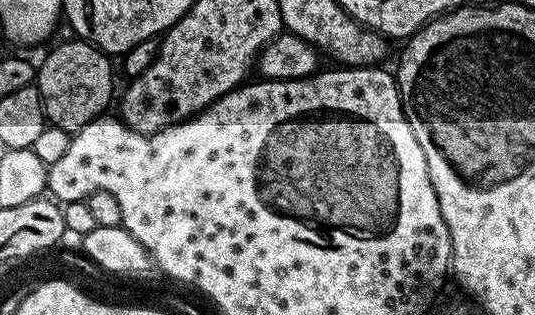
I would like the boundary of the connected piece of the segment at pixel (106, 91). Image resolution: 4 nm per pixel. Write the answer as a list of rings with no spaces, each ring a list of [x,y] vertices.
[[[72,38],[66,44],[53,48],[35,72],[35,87],[41,94],[41,104],[45,108],[45,114],[50,125],[76,130],[82,128],[87,122],[96,120],[98,116],[106,111],[109,99],[113,96],[113,68],[109,65],[110,57],[102,52],[94,44],[88,43],[80,38]]]

